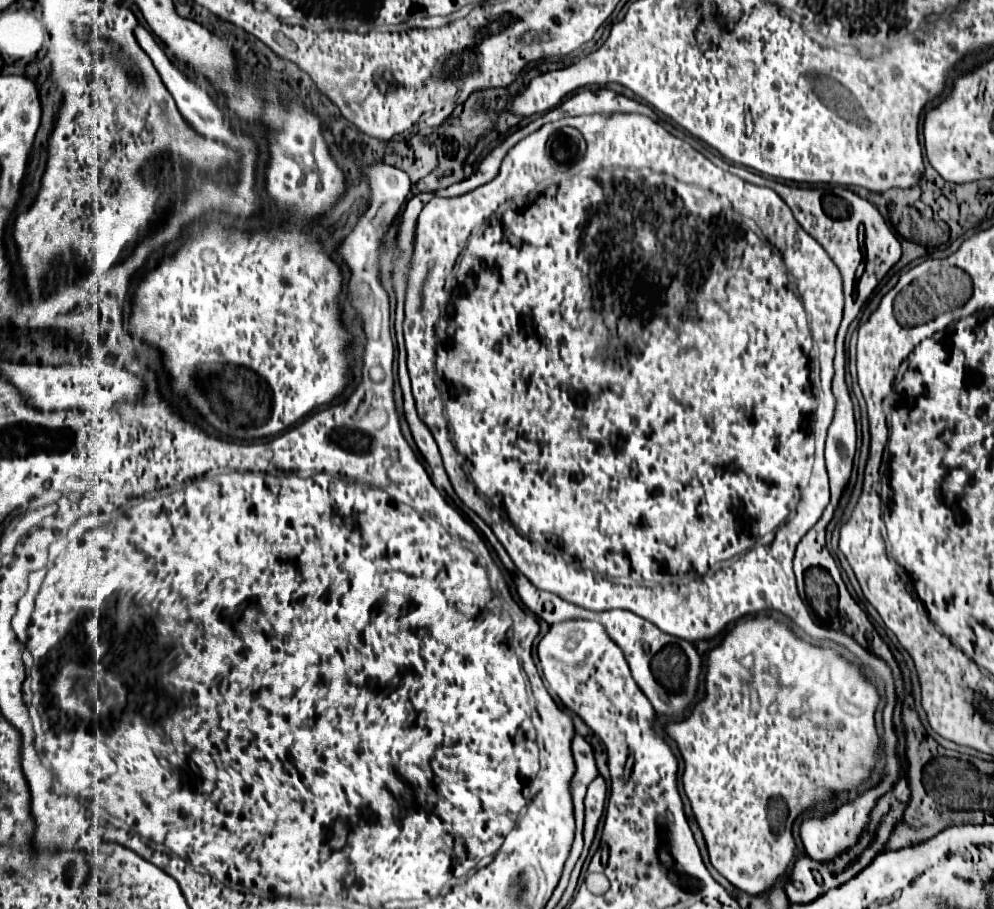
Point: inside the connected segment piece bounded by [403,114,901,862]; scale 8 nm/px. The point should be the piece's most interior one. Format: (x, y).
(645, 373)

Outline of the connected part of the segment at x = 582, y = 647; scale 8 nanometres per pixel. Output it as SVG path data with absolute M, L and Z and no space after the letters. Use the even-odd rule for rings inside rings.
M565 620L551 624L549 632L541 638L537 652L539 673L548 692L557 694L565 708L579 714L585 724L603 740L603 744L605 740L611 740L607 736L619 734L623 736L625 744L637 744L637 750L631 752L635 764L639 764L639 760L649 764L655 756L655 762L661 762L655 766L657 770L663 768L665 758L669 758L669 762L675 758L665 740L653 730L655 710L633 680L623 650L607 636L601 624L589 620ZM567 644L575 644L575 648L569 650Z

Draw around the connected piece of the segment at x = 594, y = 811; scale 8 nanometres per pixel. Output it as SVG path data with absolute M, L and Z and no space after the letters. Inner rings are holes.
M597 776L587 790L585 796L585 830L583 830L583 838L585 838L585 848L589 850L595 832L597 832L597 824L599 818L603 814L605 808L605 796L607 796L607 784L603 780L603 776Z

